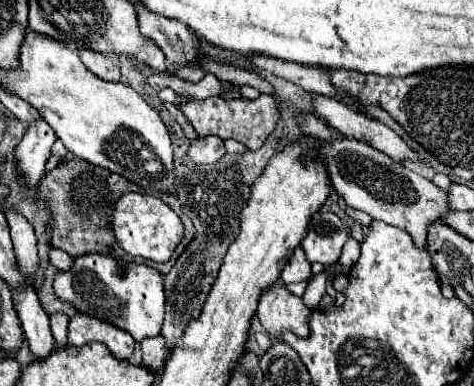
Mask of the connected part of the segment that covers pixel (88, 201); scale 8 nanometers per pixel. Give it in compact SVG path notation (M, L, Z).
M68 157L56 169L48 171L42 177L40 191L42 191L42 203L46 203L52 215L52 233L50 233L52 247L64 249L72 257L102 253L120 259L122 263L138 261L136 257L130 257L124 249L120 249L120 245L114 239L114 233L106 225L106 219L112 213L112 207L118 201L118 197L128 191L140 191L138 185L130 183L128 179L116 173L110 173L108 169L90 165L76 157Z

